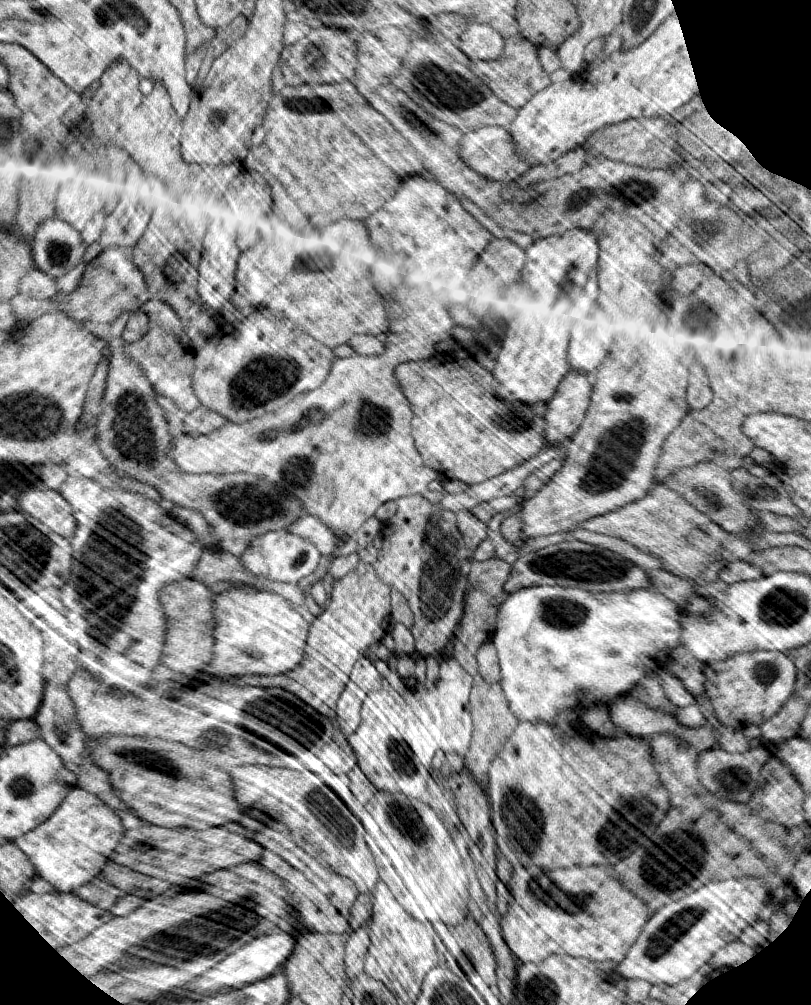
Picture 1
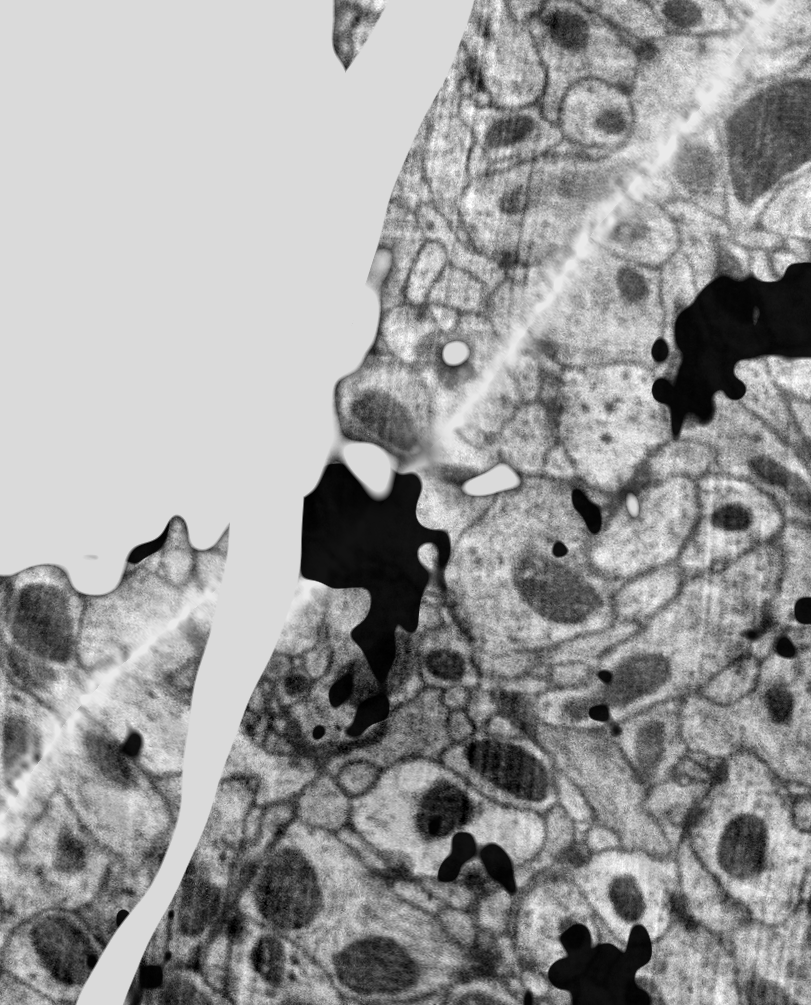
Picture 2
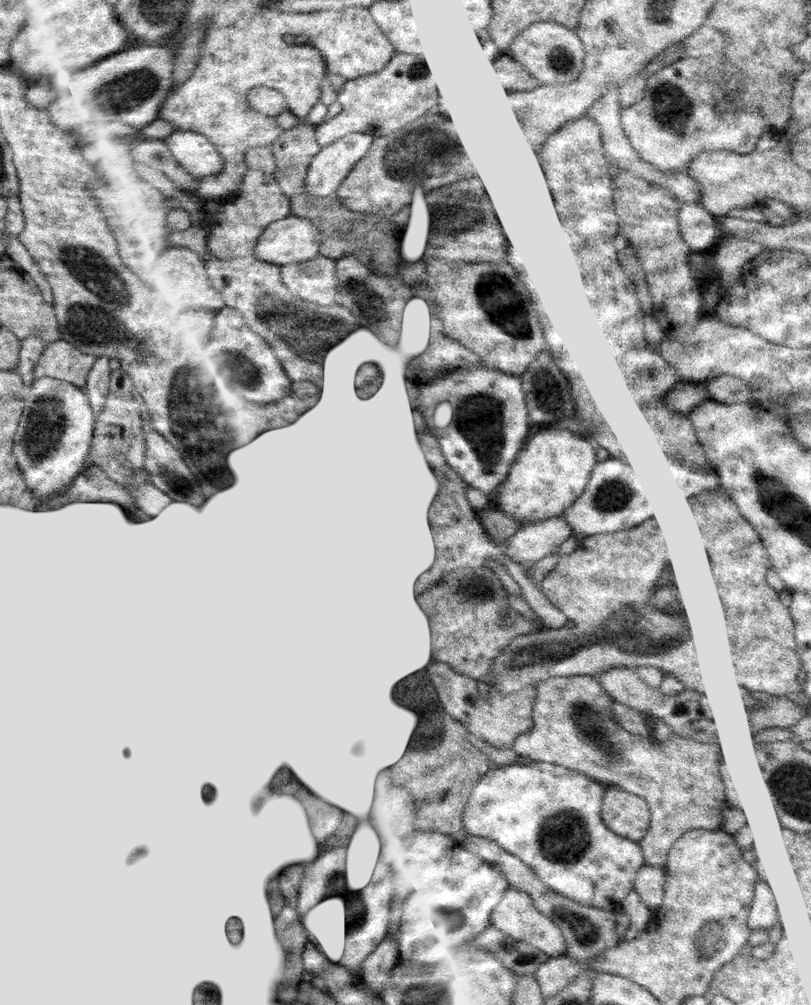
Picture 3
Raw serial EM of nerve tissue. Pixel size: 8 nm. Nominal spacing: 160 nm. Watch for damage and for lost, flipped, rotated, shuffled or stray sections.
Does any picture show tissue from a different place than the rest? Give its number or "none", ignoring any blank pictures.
none

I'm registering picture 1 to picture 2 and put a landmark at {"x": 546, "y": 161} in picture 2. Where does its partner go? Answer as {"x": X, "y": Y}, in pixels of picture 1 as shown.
{"x": 221, "y": 53}

